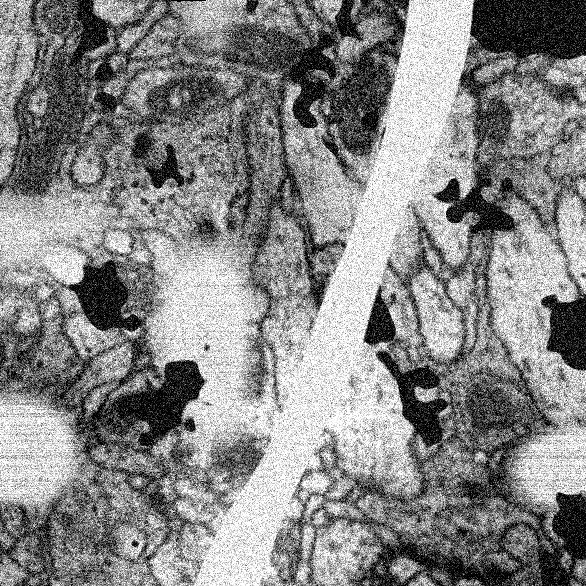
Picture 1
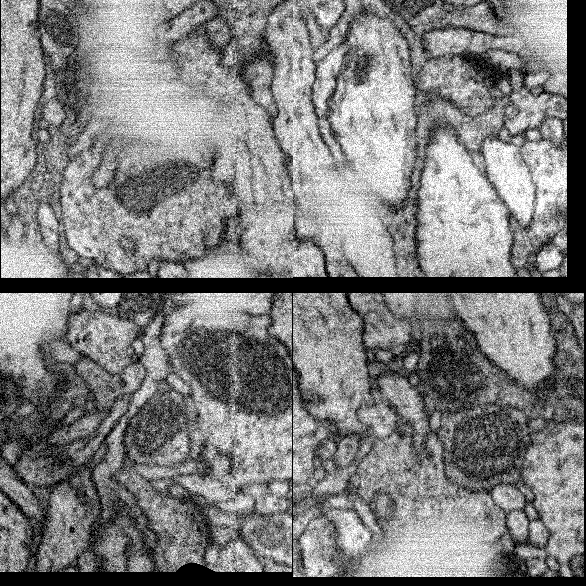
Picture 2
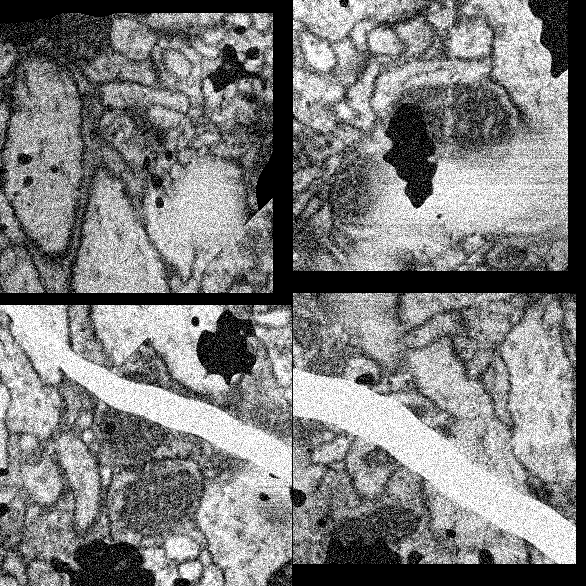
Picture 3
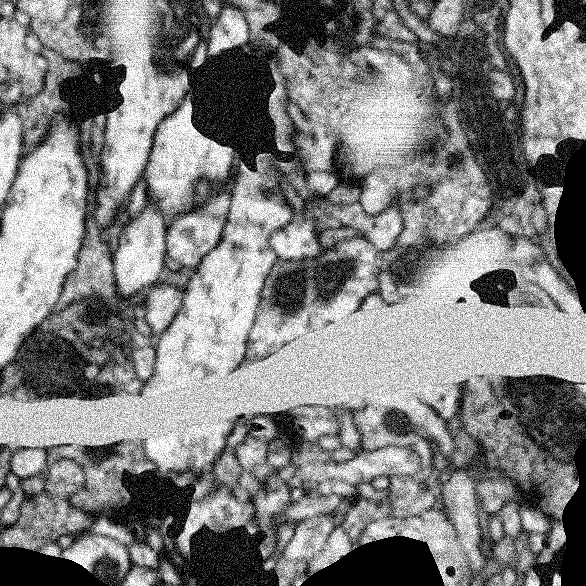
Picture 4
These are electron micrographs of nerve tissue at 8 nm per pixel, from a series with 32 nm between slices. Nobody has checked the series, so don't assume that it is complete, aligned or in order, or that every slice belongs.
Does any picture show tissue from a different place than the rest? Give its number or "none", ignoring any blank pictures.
none

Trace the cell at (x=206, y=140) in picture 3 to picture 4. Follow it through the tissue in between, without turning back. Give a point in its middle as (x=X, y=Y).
(x=55, y=1)

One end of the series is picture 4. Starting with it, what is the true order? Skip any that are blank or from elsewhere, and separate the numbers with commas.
4, 1, 2, 3

